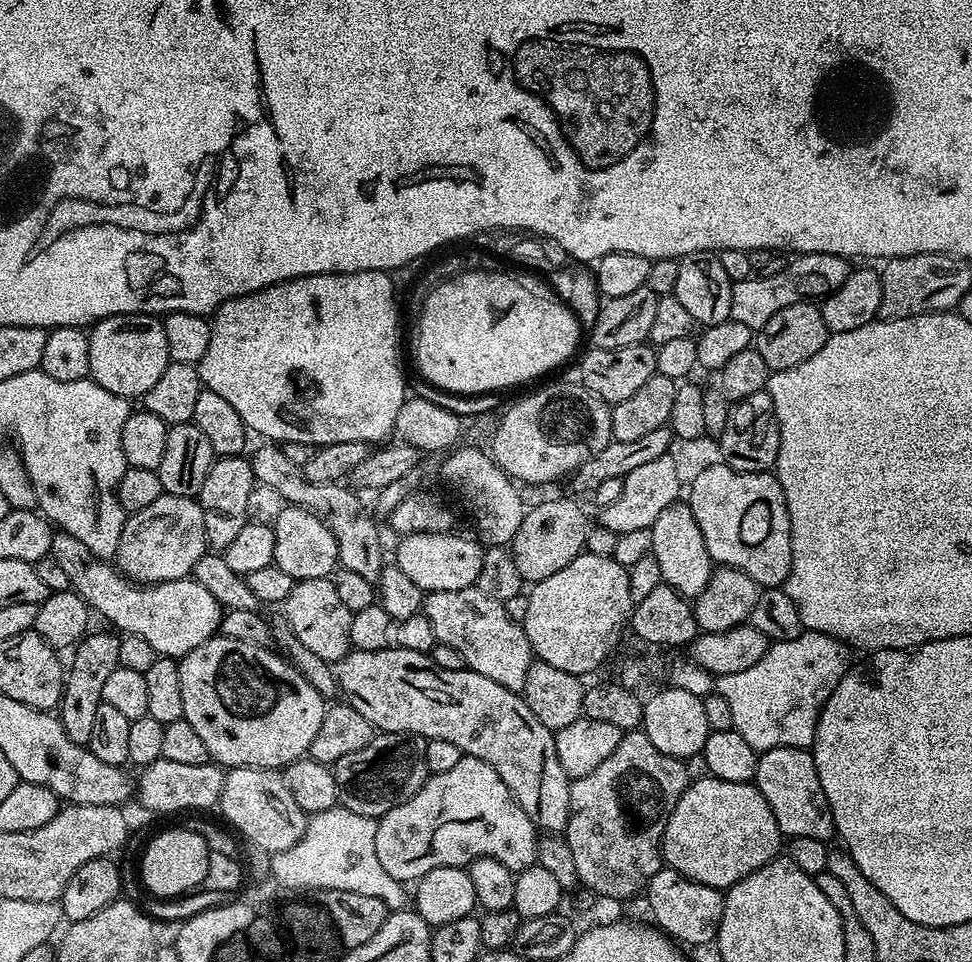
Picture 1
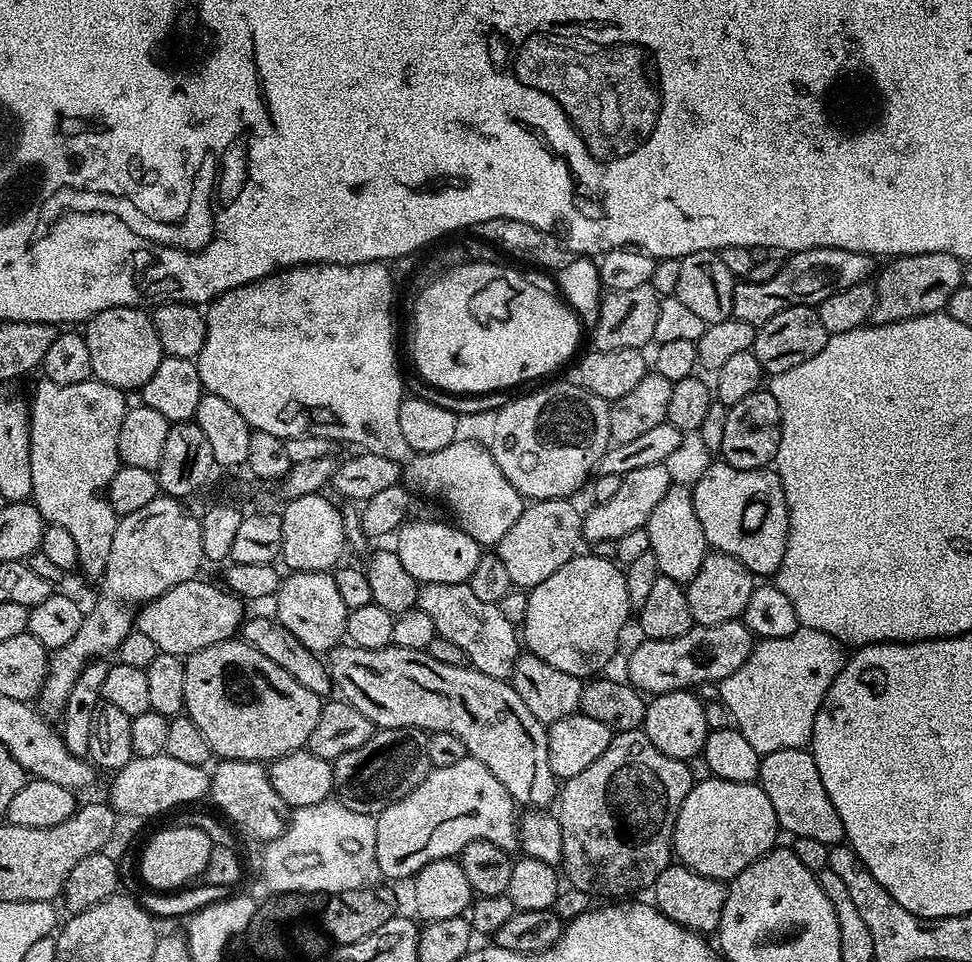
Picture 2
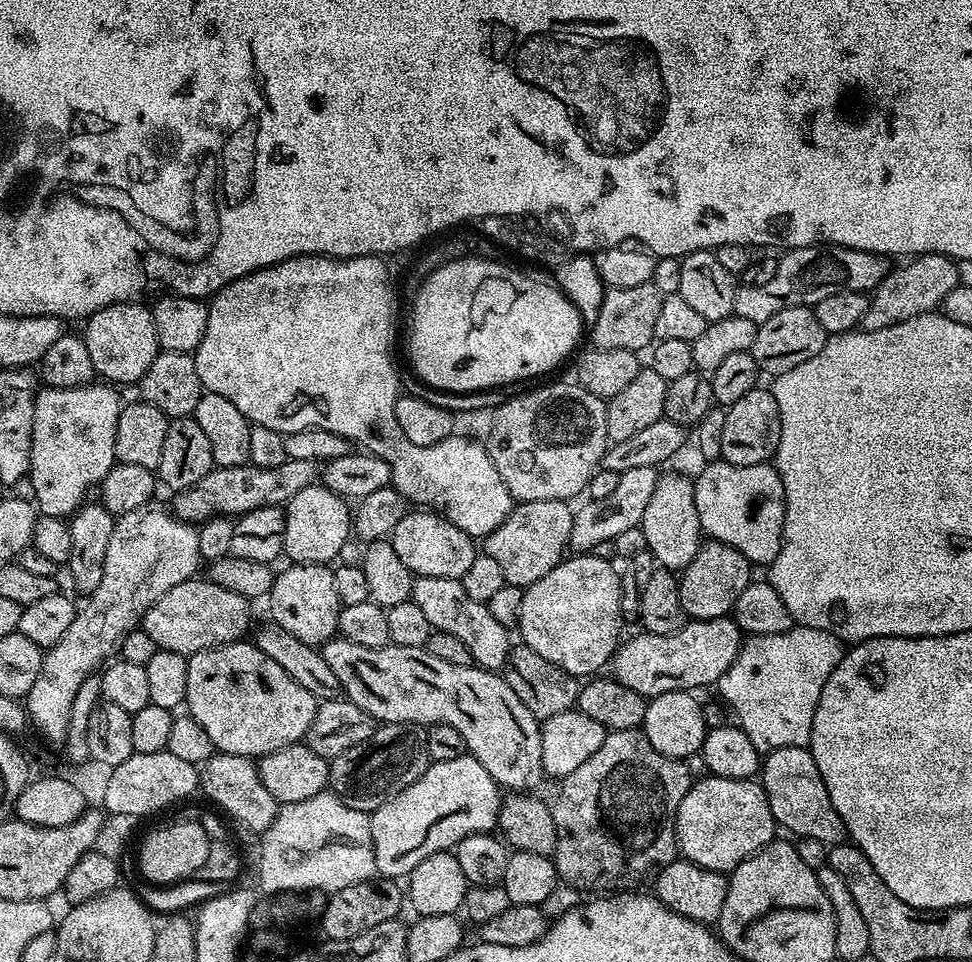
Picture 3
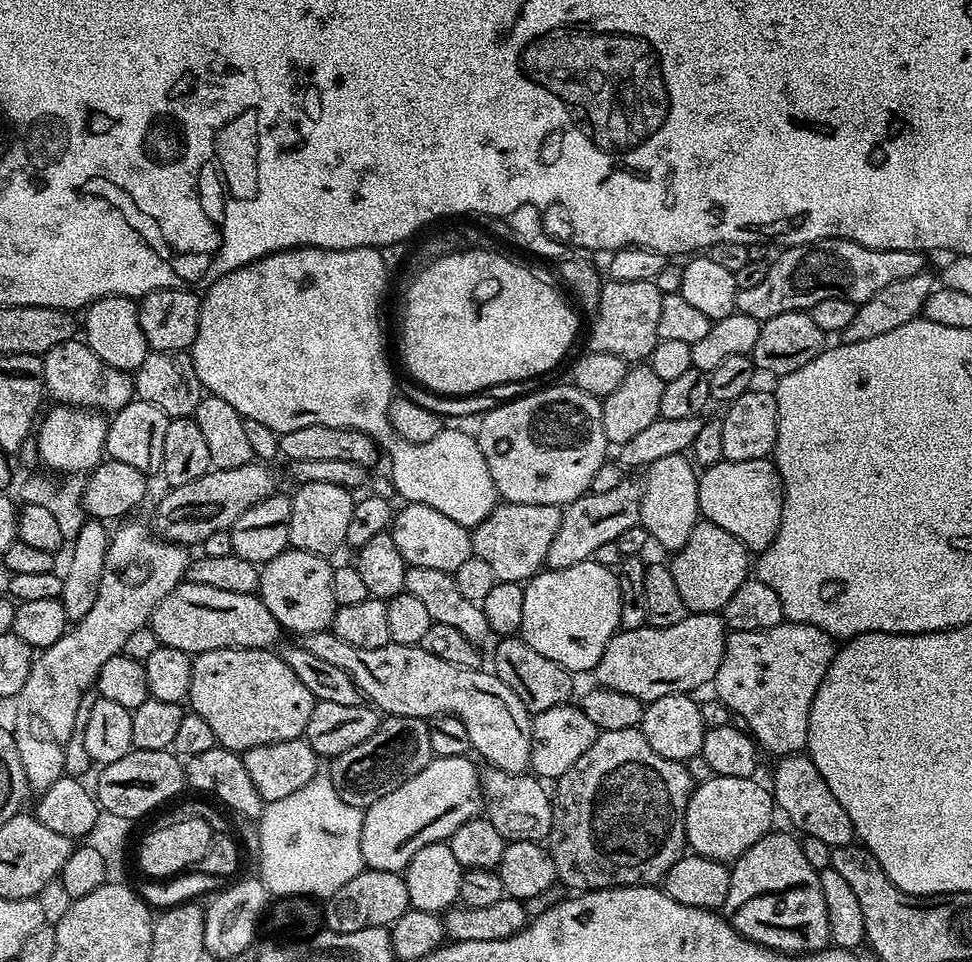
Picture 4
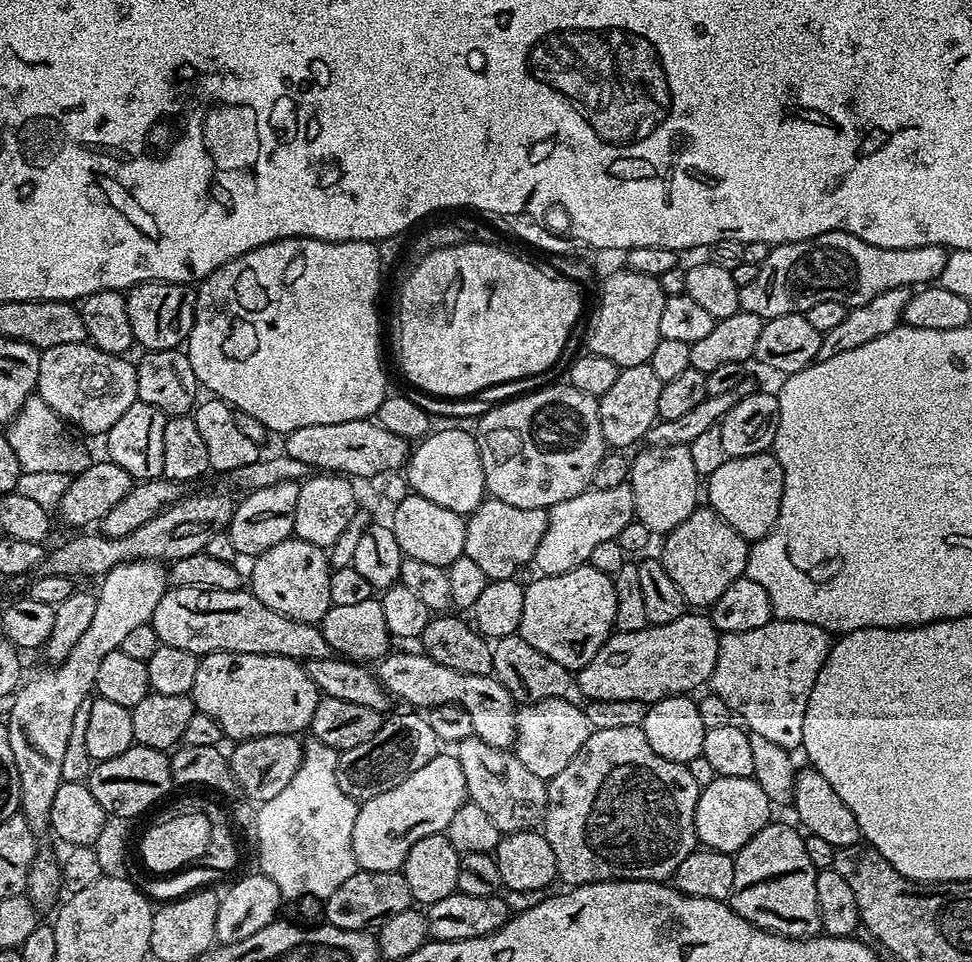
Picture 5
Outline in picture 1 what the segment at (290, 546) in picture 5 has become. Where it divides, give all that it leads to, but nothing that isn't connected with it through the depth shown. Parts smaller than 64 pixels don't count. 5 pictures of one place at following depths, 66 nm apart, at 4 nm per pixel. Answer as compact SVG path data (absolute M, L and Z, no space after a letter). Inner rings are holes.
M331 579L327 580L297 580L292 585L290 594L282 605L283 619L298 634L298 642L318 658L329 662L339 662L353 651L350 642L350 622L352 614L346 610L346 605L338 598L338 590L334 590Z

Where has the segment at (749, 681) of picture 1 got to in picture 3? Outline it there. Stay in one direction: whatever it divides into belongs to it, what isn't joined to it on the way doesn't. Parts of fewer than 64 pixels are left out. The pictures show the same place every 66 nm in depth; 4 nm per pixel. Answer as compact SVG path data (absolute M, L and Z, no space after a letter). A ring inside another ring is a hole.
M794 626L789 632L748 636L741 643L730 670L726 670L726 674L722 674L722 678L718 681L721 696L719 699L727 705L735 723L750 738L750 742L754 742L754 746L762 754L786 746L808 748L812 743L814 710L818 706L822 686L826 686L826 678L834 674L845 651L845 645L841 640L826 630Z

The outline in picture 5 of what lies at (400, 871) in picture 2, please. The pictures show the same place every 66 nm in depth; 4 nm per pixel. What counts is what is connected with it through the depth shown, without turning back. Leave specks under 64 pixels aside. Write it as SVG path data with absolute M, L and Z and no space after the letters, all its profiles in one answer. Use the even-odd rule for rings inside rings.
M438 754L422 770L414 770L410 778L398 782L390 790L382 790L382 794L371 796L363 801L356 809L354 818L354 838L352 849L357 865L366 872L394 872L403 869L406 858L414 846L427 836L447 833L450 820L454 814L468 800L468 787L466 786L466 774L462 774L462 766L456 761L455 755Z

